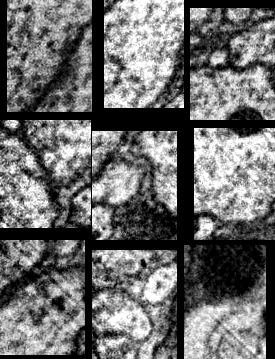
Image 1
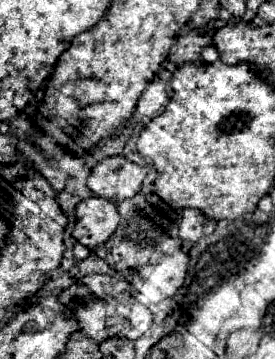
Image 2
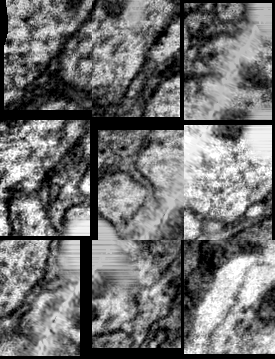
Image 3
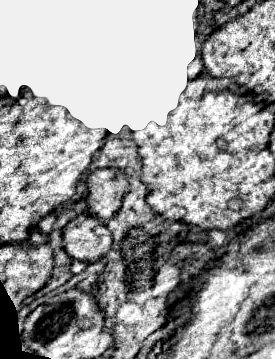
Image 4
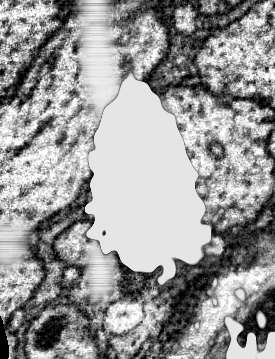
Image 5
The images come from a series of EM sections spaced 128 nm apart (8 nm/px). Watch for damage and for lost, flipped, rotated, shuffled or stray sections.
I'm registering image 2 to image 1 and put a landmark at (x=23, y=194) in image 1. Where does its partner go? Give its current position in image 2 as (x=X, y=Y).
(x=24, y=205)

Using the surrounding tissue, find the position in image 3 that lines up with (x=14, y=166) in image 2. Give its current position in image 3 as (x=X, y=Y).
(x=8, y=169)

